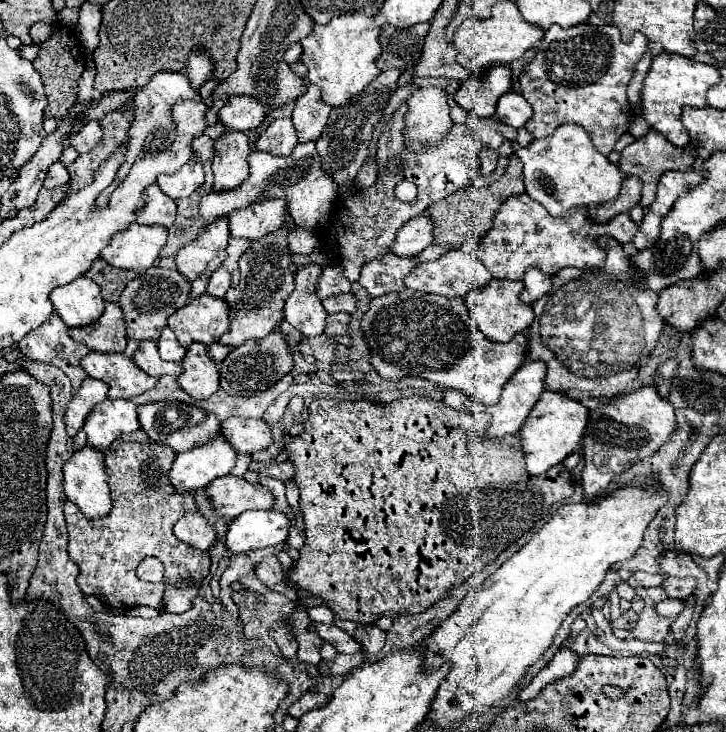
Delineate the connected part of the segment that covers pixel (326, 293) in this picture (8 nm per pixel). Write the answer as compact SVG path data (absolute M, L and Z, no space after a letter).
M332 265L330 269L324 269L320 283L318 283L317 295L324 301L340 293L350 293L350 281L342 275L342 269L338 265Z

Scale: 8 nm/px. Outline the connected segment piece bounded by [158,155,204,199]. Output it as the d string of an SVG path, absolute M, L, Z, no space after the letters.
M196 155L180 171L158 177L158 187L172 199L182 199L192 195L202 183L204 183L204 171Z

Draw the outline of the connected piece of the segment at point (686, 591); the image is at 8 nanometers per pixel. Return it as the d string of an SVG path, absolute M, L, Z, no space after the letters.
M666 577L664 580L664 589L668 593L668 597L672 599L688 599L698 583L695 579L676 579L676 577Z

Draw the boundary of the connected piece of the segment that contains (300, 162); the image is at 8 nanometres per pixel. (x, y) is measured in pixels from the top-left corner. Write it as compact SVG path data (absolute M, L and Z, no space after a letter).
M298 143L294 147L294 153L288 157L276 157L262 151L252 151L248 155L250 163L250 175L244 183L240 183L236 189L230 191L210 191L200 199L200 217L206 225L214 223L220 217L230 215L236 209L244 209L258 201L268 199L284 199L288 201L288 211L294 223L302 229L314 229L320 227L328 217L332 207L335 207L338 187L326 171L320 167L320 157L316 153L314 143Z

